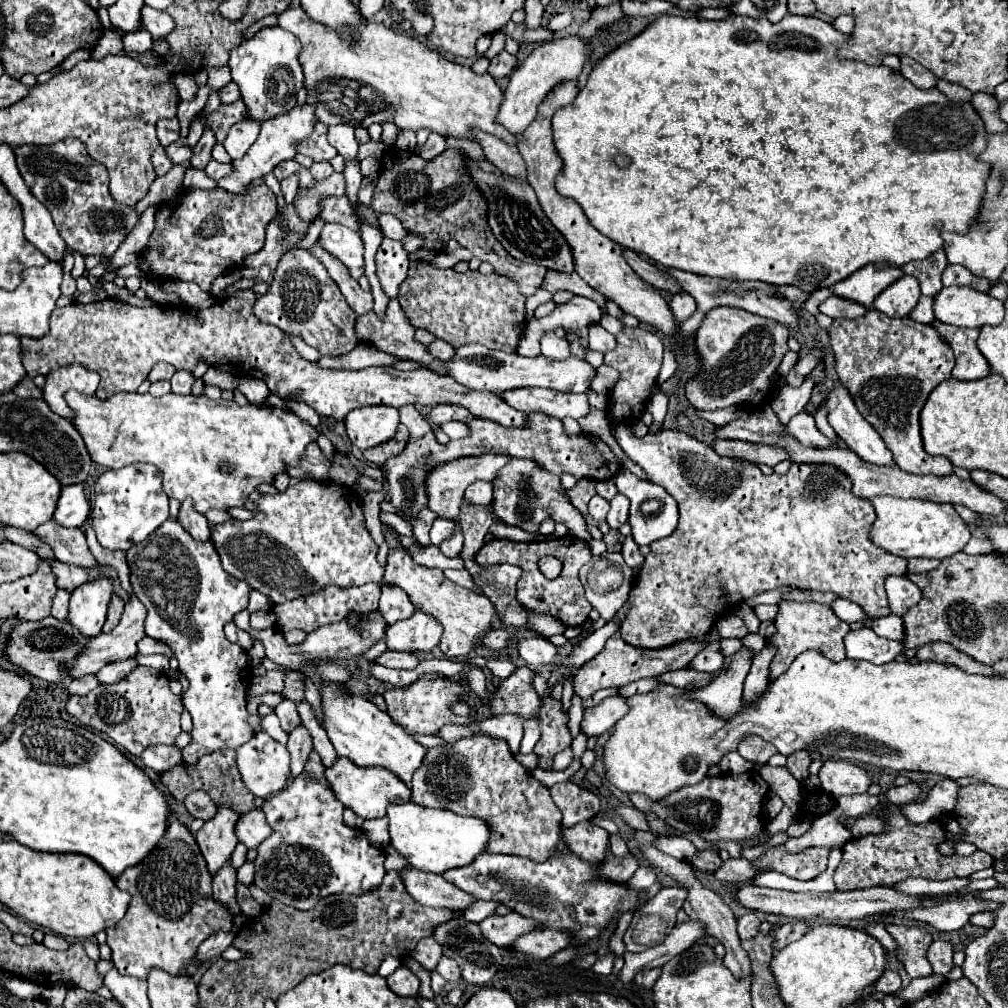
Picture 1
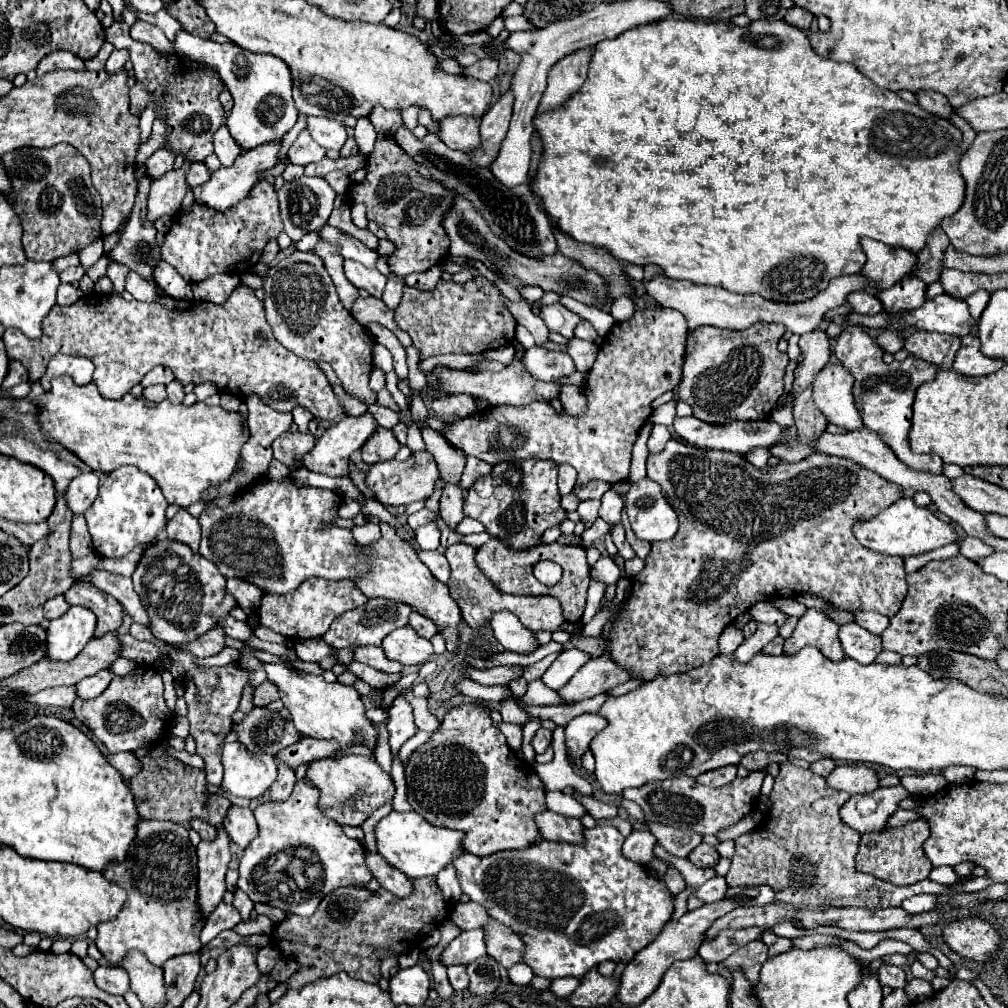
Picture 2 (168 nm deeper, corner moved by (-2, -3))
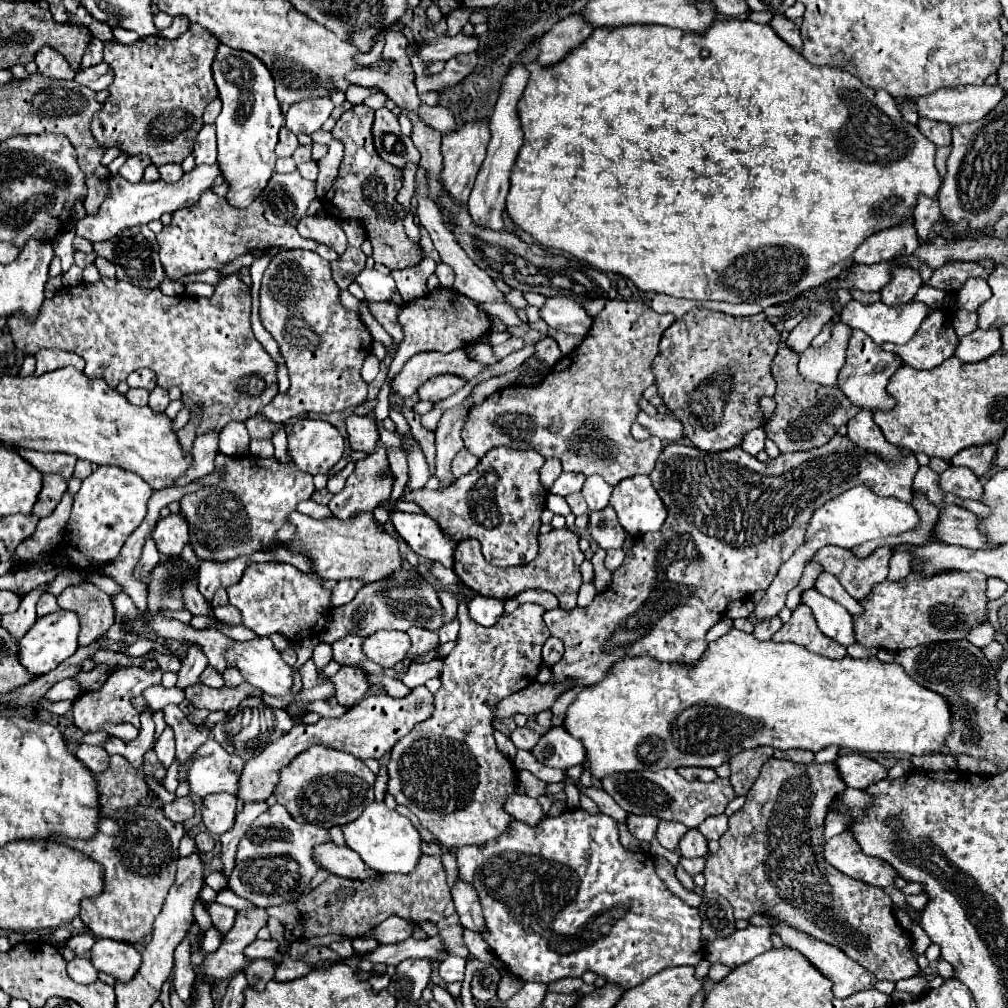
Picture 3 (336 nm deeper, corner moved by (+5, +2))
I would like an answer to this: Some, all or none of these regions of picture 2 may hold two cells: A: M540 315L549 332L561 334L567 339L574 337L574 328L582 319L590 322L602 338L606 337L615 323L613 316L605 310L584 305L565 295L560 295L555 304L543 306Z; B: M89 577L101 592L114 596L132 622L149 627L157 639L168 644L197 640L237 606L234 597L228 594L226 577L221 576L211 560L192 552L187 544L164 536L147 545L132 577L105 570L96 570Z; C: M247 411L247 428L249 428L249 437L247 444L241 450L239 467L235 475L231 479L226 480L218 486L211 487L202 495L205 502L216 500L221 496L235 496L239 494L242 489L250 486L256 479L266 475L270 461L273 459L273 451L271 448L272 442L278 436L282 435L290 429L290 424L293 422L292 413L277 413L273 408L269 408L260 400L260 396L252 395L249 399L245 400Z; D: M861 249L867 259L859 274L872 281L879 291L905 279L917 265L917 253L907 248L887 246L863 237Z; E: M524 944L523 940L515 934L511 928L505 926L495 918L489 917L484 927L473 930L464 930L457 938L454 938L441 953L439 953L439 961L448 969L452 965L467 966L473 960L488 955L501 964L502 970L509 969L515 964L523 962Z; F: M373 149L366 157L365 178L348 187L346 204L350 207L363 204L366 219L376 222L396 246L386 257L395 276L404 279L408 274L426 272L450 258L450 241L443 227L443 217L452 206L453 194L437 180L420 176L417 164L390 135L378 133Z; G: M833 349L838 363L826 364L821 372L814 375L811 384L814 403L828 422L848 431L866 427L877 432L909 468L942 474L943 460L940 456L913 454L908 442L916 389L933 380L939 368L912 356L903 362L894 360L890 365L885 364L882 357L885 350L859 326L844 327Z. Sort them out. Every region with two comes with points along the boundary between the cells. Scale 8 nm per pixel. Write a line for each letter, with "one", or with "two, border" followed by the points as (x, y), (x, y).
A: two, border (558, 302), (571, 311), (583, 318)
B: two, border (131, 577), (133, 589), (147, 612), (149, 626)
C: one
D: one
E: two, border (483, 927), (483, 942), (487, 954)
F: one
G: two, border (838, 361), (853, 378), (853, 402), (864, 426)

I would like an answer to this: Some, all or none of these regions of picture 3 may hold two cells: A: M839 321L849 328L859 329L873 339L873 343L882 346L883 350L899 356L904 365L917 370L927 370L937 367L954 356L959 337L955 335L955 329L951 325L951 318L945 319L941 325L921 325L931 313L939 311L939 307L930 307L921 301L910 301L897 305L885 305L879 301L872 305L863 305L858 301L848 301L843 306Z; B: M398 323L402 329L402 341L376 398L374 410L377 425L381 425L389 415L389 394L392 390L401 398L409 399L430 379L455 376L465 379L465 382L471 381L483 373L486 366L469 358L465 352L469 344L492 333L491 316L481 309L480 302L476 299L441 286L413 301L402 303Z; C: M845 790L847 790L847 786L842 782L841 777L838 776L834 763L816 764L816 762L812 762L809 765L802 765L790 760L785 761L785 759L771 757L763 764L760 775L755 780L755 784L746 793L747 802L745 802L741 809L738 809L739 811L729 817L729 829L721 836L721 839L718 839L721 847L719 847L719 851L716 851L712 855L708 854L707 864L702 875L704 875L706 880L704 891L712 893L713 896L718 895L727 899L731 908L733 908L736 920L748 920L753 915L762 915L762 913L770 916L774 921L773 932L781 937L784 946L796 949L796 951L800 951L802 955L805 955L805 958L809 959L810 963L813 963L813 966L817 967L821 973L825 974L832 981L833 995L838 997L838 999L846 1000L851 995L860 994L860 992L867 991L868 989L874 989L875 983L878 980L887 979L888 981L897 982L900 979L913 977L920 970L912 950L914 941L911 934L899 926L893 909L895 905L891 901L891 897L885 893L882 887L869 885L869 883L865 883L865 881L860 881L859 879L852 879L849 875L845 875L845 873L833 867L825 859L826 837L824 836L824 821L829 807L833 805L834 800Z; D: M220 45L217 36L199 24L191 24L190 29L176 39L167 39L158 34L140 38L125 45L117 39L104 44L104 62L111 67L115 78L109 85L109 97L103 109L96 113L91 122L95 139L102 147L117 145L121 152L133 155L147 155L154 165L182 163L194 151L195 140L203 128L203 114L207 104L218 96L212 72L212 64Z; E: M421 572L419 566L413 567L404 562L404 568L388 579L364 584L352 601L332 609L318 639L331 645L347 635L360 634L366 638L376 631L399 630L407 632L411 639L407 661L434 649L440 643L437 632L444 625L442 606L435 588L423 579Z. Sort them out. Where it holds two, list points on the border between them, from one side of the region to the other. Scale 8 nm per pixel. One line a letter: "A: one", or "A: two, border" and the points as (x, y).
A: two, border (920, 324), (916, 332), (906, 342), (896, 344), (887, 341), (882, 346)
B: two, border (464, 349), (461, 347), (448, 353), (415, 353), (391, 380), (392, 389)
C: two, border (773, 919), (776, 917), (815, 938), (838, 946), (878, 979)
D: one
E: two, border (406, 631), (410, 627), (420, 626), (436, 632)

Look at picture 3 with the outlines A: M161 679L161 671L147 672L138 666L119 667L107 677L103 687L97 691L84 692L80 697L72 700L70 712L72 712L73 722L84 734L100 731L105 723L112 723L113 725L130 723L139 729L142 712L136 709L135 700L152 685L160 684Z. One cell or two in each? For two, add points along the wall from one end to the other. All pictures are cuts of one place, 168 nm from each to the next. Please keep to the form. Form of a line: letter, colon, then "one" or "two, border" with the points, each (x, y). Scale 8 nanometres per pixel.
A: one

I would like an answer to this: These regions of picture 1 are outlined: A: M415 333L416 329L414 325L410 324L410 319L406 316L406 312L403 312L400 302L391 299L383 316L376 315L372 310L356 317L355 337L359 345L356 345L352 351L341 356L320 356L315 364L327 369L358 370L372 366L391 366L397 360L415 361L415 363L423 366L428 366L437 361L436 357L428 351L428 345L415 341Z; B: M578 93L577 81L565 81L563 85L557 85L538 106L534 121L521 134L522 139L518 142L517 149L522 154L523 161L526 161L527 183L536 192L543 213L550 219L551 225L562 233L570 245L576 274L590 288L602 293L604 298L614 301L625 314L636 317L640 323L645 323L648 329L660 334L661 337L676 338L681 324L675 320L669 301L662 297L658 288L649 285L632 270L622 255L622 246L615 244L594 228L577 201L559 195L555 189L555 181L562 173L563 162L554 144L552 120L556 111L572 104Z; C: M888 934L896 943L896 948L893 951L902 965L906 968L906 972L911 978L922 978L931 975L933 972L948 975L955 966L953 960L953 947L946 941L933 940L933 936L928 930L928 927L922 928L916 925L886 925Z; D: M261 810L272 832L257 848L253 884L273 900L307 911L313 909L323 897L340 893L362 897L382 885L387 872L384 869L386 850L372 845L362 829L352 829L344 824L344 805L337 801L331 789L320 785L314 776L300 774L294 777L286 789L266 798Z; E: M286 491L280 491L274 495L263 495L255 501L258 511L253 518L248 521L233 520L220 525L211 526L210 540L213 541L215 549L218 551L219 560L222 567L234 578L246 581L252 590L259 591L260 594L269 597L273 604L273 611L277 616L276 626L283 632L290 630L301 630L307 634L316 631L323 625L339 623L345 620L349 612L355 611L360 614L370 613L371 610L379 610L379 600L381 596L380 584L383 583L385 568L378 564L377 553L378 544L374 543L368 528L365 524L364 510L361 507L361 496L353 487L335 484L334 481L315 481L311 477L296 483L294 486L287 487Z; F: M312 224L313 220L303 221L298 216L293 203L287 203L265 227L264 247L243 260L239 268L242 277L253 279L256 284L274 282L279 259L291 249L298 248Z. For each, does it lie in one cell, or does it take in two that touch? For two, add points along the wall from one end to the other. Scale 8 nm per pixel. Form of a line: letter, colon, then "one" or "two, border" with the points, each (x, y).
A: two, border (359, 343), (372, 345), (375, 348), (392, 354), (397, 359)
B: one
C: two, border (933, 940), (927, 949), (927, 960), (931, 965), (932, 972)
D: one
E: two, border (379, 584), (366, 582), (359, 586), (344, 587), (326, 585), (318, 592), (273, 604)
F: one

